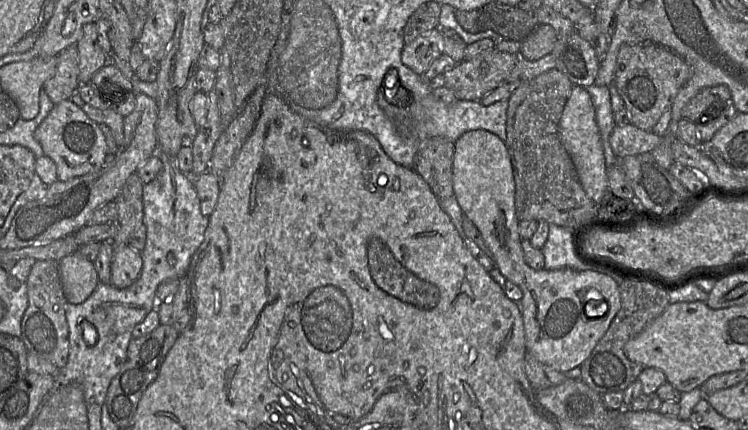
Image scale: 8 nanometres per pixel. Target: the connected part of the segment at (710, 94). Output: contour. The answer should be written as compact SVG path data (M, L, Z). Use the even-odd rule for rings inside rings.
M726 85L705 88L693 97L683 109L683 119L694 123L708 122L710 119L705 120L704 114L706 113L706 117L712 116L711 119L714 119L724 109L727 100L732 100L732 97ZM713 108L716 108L715 112L710 114Z

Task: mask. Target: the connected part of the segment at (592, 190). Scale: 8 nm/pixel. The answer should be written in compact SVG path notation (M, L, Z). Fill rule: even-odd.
M574 85L565 104L558 132L560 140L570 155L587 196L596 204L600 203L608 191L607 166L604 157L603 144L596 122L595 108L590 94L585 87Z

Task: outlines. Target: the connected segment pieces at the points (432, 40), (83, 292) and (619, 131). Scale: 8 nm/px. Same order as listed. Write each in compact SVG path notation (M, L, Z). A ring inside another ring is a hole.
M436 27L404 44L401 61L416 74L423 75L431 62L441 54L443 54L442 36L440 28Z
M76 251L63 257L58 264L67 301L70 304L83 303L100 282L94 262L87 260Z
M633 124L616 125L609 142L614 154L619 158L652 152L663 140L652 131L645 131Z

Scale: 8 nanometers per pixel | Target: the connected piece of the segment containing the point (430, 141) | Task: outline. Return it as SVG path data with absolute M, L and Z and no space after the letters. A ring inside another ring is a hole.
M428 137L419 143L413 170L430 186L438 199L454 195L453 157L454 143L444 137Z

